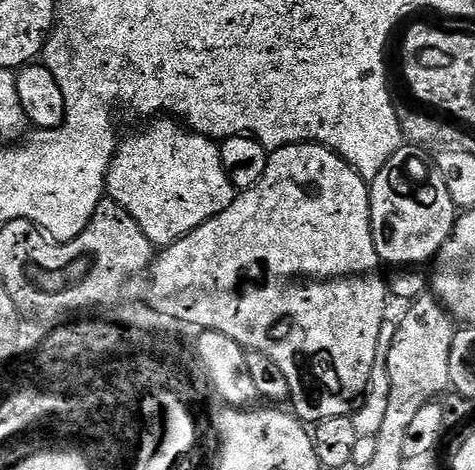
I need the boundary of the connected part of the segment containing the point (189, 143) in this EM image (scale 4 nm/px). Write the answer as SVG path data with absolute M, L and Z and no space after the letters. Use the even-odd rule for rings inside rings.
M157 119L146 125L149 126L142 137L133 137L118 148L105 180L105 192L135 221L154 247L164 247L174 245L180 237L185 237L215 215L227 211L227 207L231 207L237 198L238 190L234 189L227 171L223 171L221 147L214 138L194 133L173 119Z

